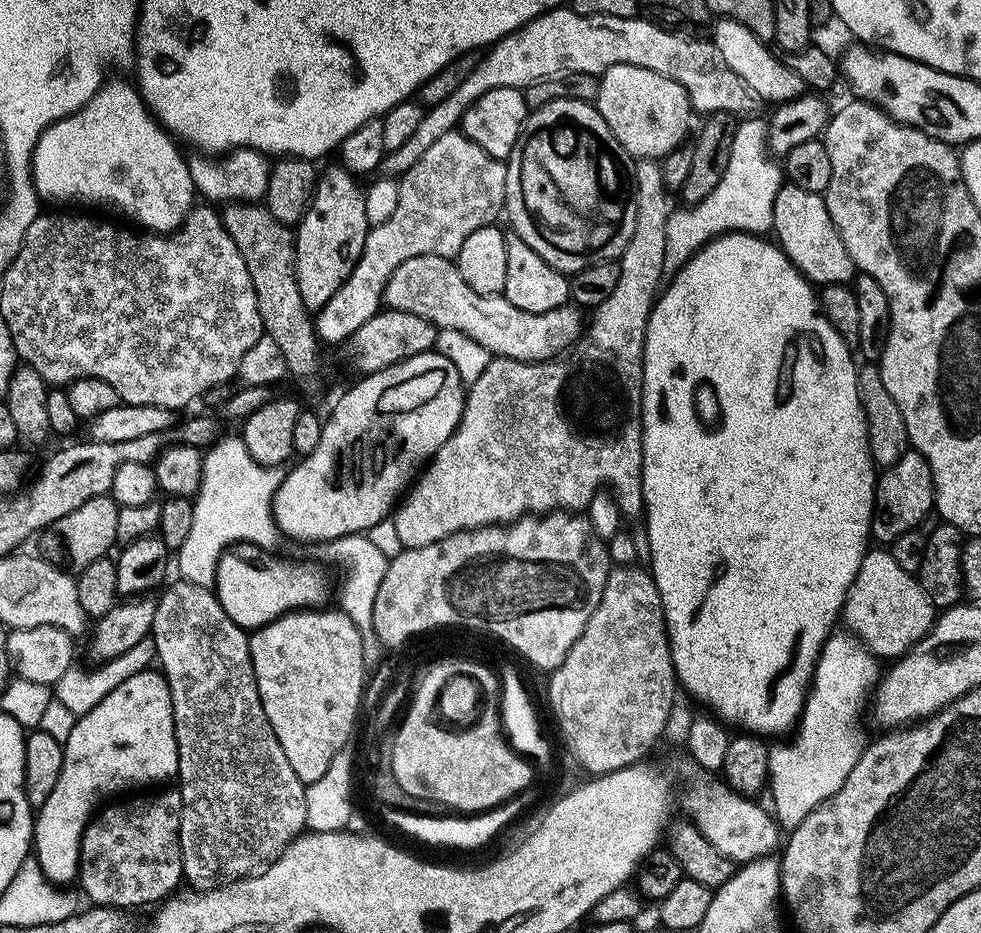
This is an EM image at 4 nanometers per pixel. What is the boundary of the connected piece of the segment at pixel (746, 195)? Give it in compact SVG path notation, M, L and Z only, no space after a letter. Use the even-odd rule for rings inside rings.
M762 119L744 120L731 133L729 162L718 186L706 199L686 211L669 211L666 226L666 250L664 271L675 274L699 248L725 232L751 232L768 234L774 222L774 198L782 183L782 168L775 159L768 158L768 125ZM768 155L768 156L767 156ZM776 162L776 164L775 164Z

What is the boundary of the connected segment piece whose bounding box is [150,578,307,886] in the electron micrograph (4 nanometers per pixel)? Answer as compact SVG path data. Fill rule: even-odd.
M181 578L176 582L169 583L159 593L150 635L156 647L159 671L170 690L174 734L180 755L178 791L182 798L180 849L184 880L192 886L204 886L209 882L239 880L253 875L282 855L305 831L306 786L298 774L294 774L266 718L254 678L249 633L222 610L211 587L194 585Z

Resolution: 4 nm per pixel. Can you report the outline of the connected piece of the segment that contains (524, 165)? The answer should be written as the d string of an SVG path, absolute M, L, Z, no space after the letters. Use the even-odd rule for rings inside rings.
M565 98L543 104L524 121L522 147L507 165L504 207L512 223L511 231L522 238L534 254L565 274L578 273L603 260L619 261L632 240L636 225L634 168L628 163L628 152L618 138L614 138L595 103Z

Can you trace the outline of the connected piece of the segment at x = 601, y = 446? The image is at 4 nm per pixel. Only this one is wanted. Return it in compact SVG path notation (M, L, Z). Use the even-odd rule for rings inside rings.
M498 356L489 361L467 389L464 413L454 434L434 453L395 509L394 519L403 547L430 546L455 532L511 524L529 514L584 510L602 486L607 486L615 497L621 517L639 517L644 510L644 433L640 420L628 416L628 404L616 400L616 396L588 396L592 392L592 374L579 376L571 372L564 358L529 362Z

